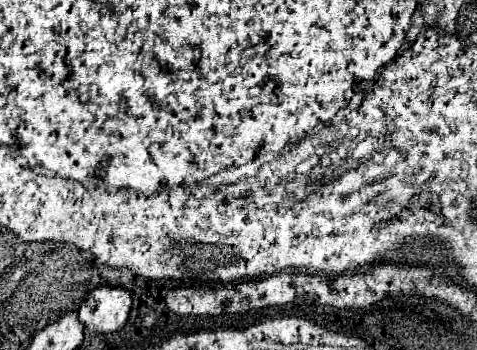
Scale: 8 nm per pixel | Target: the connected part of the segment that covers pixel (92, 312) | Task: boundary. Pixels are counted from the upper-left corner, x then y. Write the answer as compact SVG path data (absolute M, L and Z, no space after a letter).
M100 286L78 308L78 320L90 334L120 332L130 314L132 298L124 288Z

